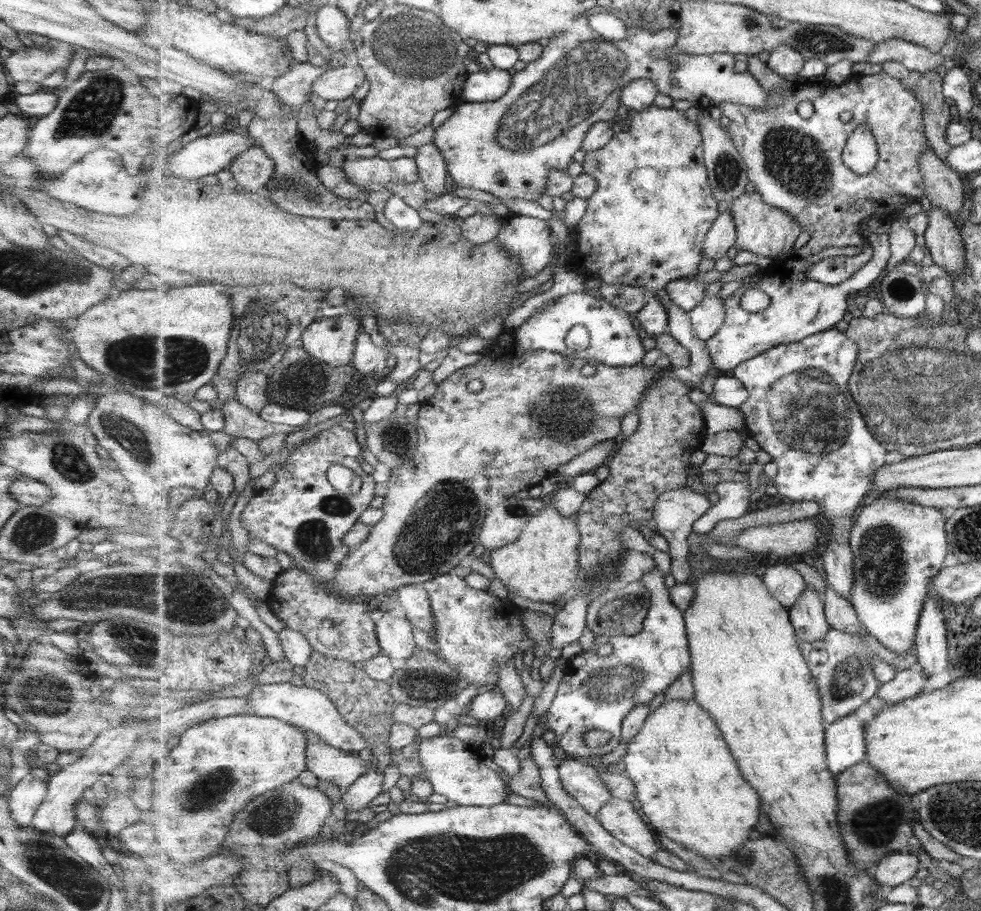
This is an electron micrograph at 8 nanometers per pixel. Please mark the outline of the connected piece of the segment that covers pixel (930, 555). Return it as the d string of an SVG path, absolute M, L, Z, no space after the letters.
M881 494L870 498L862 506L852 528L852 551L854 552L854 582L851 602L868 634L883 642L889 650L897 654L910 654L916 644L916 632L921 619L923 600L929 597L933 577L944 569L943 560L949 554L950 542L942 510L932 506L886 497Z

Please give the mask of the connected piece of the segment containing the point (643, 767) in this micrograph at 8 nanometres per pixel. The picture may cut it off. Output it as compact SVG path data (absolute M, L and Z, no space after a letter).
M671 699L661 703L645 721L641 732L628 744L627 754L622 758L625 764L626 773L635 785L636 803L639 811L642 812L650 827L657 833L663 834L668 839L673 840L677 844L681 844L685 849L702 856L711 864L719 864L723 860L723 856L729 856L733 852L737 852L741 846L745 846L745 842L749 842L751 831L755 829L755 825L759 822L759 814L764 804L761 804L759 792L748 783L748 779L741 772L737 760L733 758L732 750L729 750L728 742L724 739L723 731L717 724L716 719L709 714L708 710L700 705L695 699L682 701L679 699Z

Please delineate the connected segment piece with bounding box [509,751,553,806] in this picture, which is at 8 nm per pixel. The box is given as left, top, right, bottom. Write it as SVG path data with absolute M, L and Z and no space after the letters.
M532 751L529 757L521 761L521 766L521 774L519 774L519 780L521 782L509 781L511 792L513 794L519 794L519 796L525 796L525 798L531 798L534 801L547 803L547 806L553 806L541 786L539 766L537 766L535 759L532 757Z

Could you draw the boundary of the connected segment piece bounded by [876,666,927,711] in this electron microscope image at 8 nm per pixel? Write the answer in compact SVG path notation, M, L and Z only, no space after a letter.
M920 666L902 670L896 673L895 678L887 684L881 685L878 698L884 700L883 711L886 707L897 706L905 700L915 698L927 684L927 676L921 672Z

